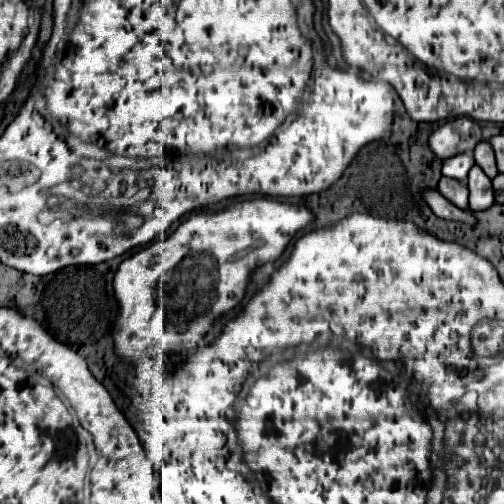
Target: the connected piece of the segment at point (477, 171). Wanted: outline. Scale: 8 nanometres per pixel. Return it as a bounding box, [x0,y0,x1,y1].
[469,164,495,210]

